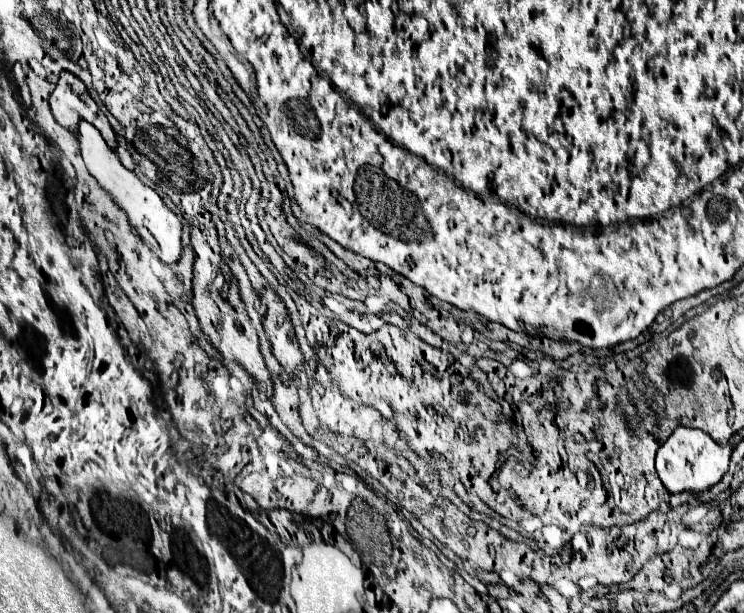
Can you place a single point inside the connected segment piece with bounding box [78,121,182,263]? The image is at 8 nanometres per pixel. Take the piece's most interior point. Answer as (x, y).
(161, 230)

